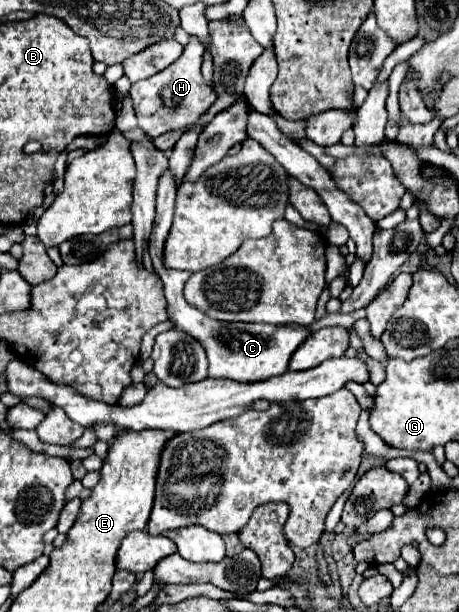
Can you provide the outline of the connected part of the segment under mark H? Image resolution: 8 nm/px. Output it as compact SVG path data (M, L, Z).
M192 36L190 44L184 48L182 56L172 66L168 66L154 78L132 84L130 94L132 94L134 110L138 116L138 128L148 138L158 138L170 130L178 130L178 128L192 124L196 118L200 118L214 104L216 94L204 82L202 72L200 72L202 54L204 54L204 46L198 42L198 38Z

